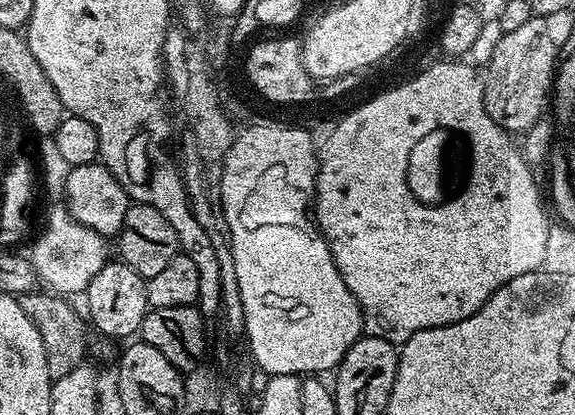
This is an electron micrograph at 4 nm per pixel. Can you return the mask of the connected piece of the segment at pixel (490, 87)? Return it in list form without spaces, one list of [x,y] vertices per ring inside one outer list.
[[[532,17],[517,29],[503,32],[485,65],[482,81],[485,109],[504,131],[527,132],[548,110],[557,72],[555,55],[557,48],[548,34],[546,18]]]

